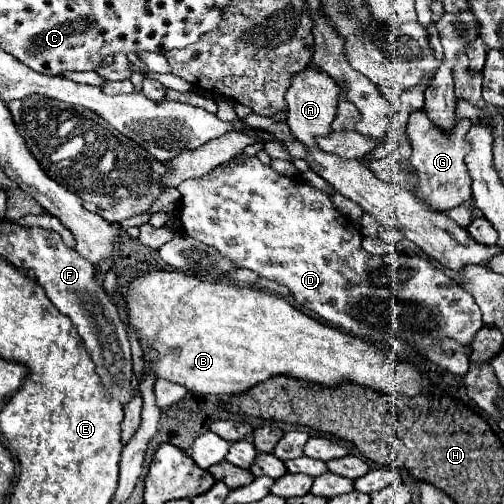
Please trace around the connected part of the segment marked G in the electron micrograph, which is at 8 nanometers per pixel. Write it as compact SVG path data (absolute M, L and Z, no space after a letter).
M417 109L409 115L407 121L407 135L411 139L413 155L409 165L417 173L417 191L425 197L433 209L447 211L471 199L469 187L469 173L465 167L465 155L471 151L471 143L467 141L467 133L471 127L471 119L457 119L453 131L443 131L437 127L425 113L425 109Z

